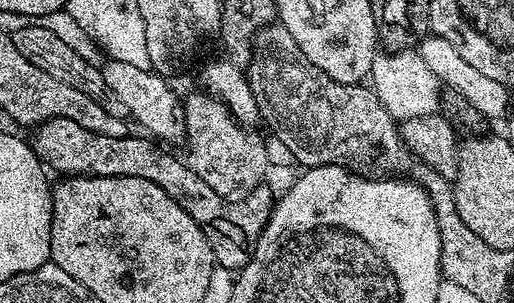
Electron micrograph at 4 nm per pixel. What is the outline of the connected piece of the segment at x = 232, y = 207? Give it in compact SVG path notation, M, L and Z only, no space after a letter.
M56 117L43 122L32 130L31 144L41 164L53 169L57 175L84 175L87 177L138 177L151 179L155 187L163 187L195 223L207 235L207 243L211 243L213 260L222 269L240 271L251 259L257 246L259 235L263 235L265 224L273 214L275 197L258 187L248 199L230 199L221 197L184 160L181 161L173 153L168 153L164 144L150 139L148 136L130 135L112 137L99 135L95 131L87 131L87 127L79 127L75 119Z

